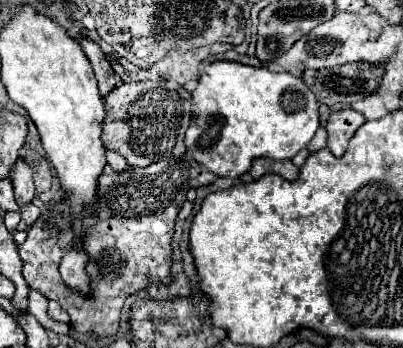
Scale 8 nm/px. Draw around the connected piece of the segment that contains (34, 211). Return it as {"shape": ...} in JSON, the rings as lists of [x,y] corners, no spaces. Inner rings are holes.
{"shape":[[[29,204],[29,208],[21,208],[21,220],[27,224],[27,228],[31,228],[37,218],[39,218],[39,208],[35,204]]]}

